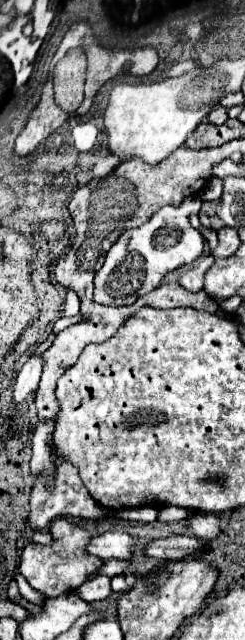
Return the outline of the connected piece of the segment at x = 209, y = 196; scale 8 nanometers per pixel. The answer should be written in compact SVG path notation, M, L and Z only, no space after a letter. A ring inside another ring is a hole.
M211 178L207 184L207 190L201 192L201 200L205 202L217 202L223 194L223 180L221 178Z

